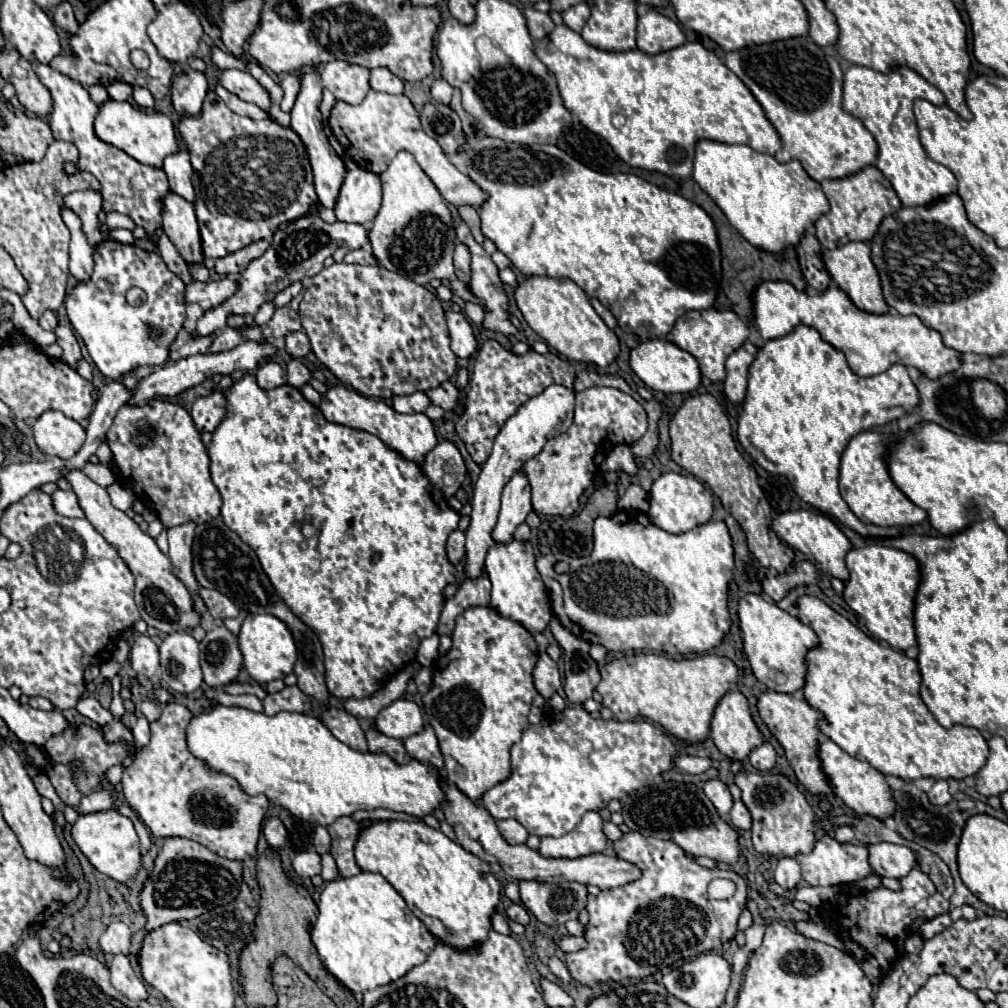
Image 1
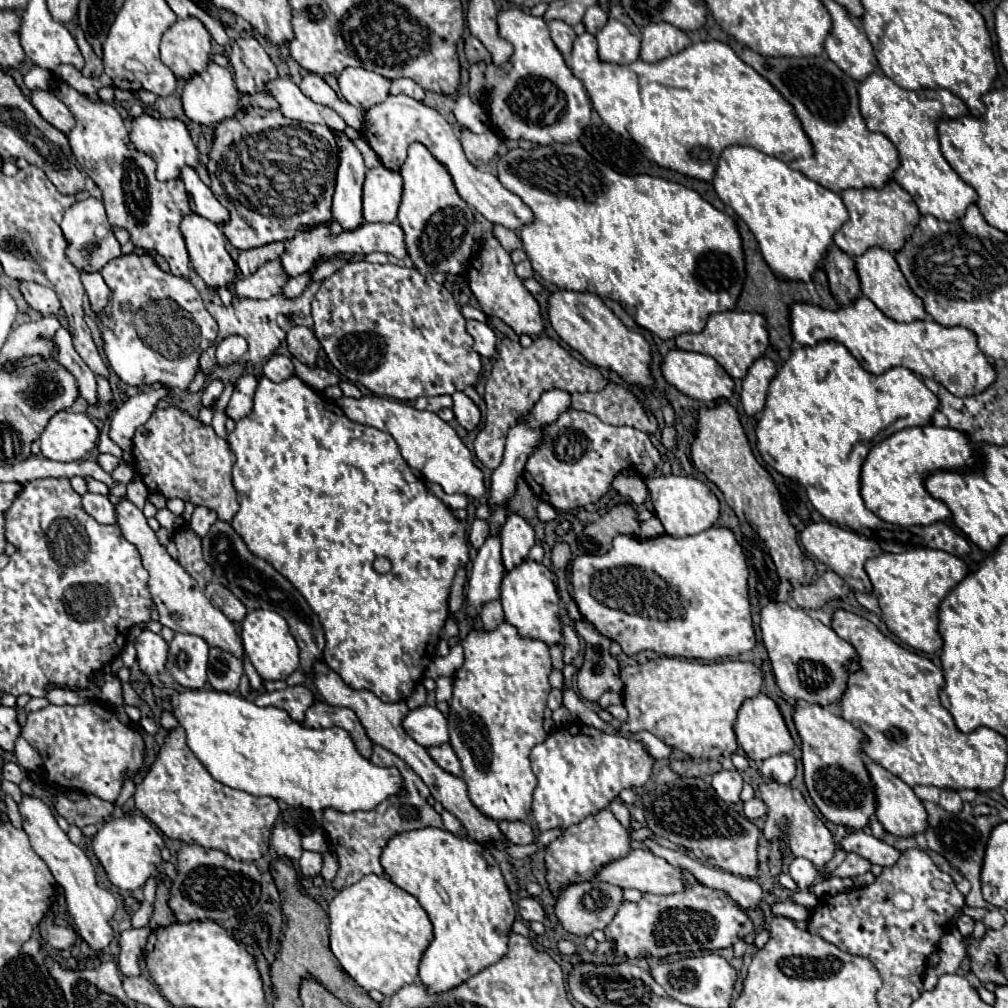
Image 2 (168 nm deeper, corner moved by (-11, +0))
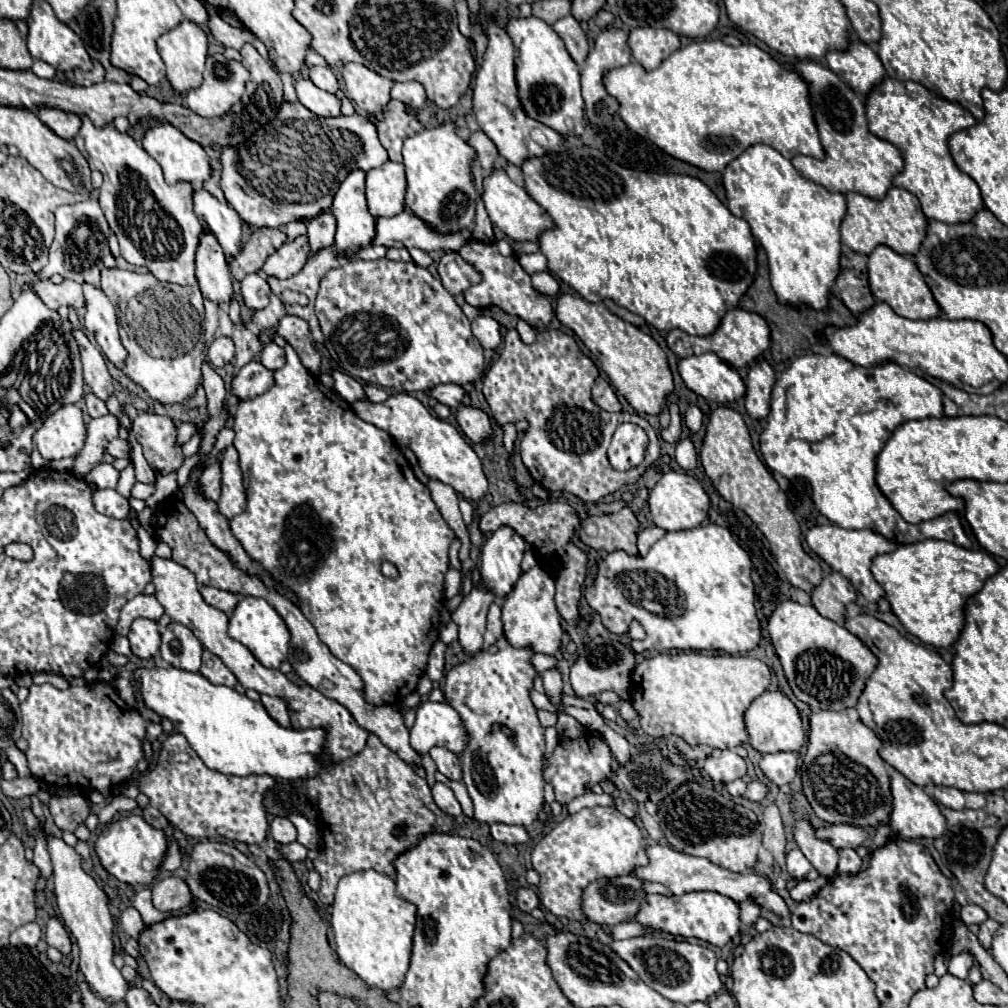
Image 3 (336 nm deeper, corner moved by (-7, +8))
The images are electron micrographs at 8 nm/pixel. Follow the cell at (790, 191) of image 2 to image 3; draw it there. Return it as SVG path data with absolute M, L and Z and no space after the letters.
M765 144L749 146L741 156L737 156L723 172L723 186L727 194L727 208L735 216L749 222L753 236L761 242L767 254L771 286L779 302L809 304L815 310L823 310L827 306L831 286L835 284L835 278L839 274L839 224L847 212L845 196L839 192L829 192L821 184L815 184L813 180L801 176L791 164L791 160L787 160L775 148Z

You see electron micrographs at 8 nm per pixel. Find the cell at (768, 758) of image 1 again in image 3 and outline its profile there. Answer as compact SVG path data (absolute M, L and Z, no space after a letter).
M795 752L763 754L759 768L773 784L777 784L777 786L789 784L797 772L797 754Z

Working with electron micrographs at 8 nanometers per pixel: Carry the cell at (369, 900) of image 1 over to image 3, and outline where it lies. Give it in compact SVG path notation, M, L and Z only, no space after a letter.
M375 870L353 872L339 880L339 888L335 892L335 900L331 906L331 928L333 928L333 936L335 936L335 952L337 952L339 960L347 968L351 968L369 986L375 986L381 990L399 988L409 970L415 920L417 920L417 906L413 906L411 902L405 902L403 898L397 896L395 880L391 876L379 874Z

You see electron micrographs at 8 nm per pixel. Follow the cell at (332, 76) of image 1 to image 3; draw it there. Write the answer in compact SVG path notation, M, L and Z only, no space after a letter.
M345 64L343 82L345 82L349 98L357 104L357 108L373 116L381 114L391 98L389 90L393 82L365 68L363 64Z

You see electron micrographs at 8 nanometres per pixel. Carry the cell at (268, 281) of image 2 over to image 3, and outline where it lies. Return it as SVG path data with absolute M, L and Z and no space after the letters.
M301 236L293 242L285 242L285 246L281 246L275 254L271 254L261 272L265 276L273 276L273 278L291 278L293 274L297 274L305 262L309 258L309 246L307 246L307 236Z

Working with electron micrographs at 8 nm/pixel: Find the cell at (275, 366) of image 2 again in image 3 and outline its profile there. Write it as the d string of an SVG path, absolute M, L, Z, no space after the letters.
M275 342L265 344L261 352L261 364L269 370L279 370L285 364L285 350L279 348Z

